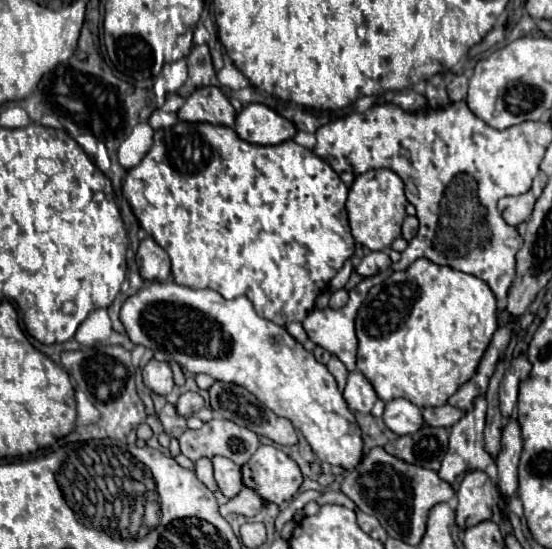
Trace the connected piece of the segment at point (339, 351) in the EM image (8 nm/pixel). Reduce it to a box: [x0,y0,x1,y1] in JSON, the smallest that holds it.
[304,289,360,371]

